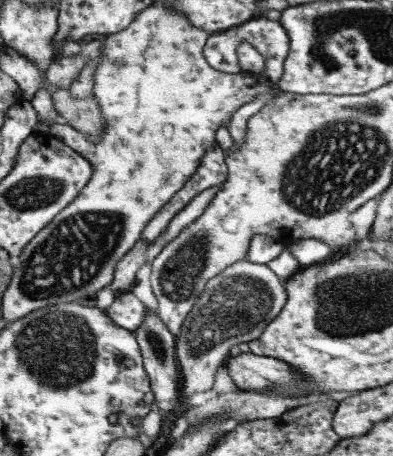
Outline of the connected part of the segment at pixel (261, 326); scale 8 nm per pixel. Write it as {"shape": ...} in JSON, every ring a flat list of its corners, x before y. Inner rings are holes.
{"shape":[[247,259,232,263,225,271,213,277,205,284,195,305,191,308,187,319,181,328,181,347,177,347,177,361,180,367,180,399,185,399,194,393,203,393,213,388,217,367,226,365,230,354,225,355,225,341,233,339,235,343,245,343,257,339,281,313,287,301,288,293,283,288,283,281,267,264,249,262]]}

